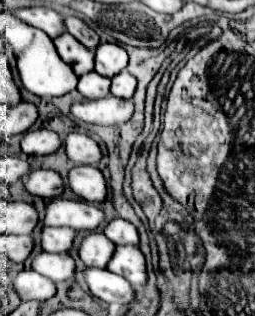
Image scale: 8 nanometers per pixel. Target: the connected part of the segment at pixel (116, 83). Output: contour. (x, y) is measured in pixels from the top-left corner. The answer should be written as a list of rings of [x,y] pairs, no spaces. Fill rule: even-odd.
[[[123,69],[119,75],[115,75],[115,77],[111,79],[111,93],[113,93],[115,97],[131,99],[131,97],[133,97],[133,91],[135,91],[135,85],[137,85],[135,77],[133,77],[129,71]]]

